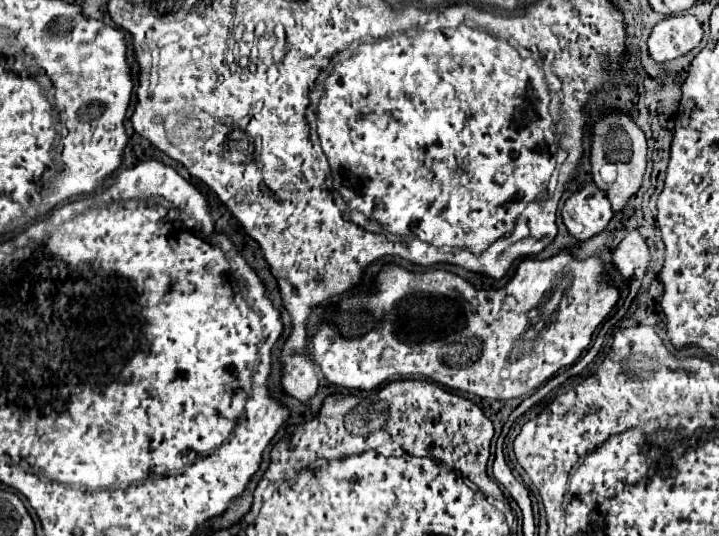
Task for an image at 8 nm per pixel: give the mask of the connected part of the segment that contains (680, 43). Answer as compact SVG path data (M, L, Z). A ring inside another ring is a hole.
M691 14L669 16L655 24L649 38L649 54L657 62L675 60L699 46L703 28Z

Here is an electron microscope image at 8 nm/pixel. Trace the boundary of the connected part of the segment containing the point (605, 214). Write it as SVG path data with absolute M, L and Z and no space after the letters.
M587 182L563 206L563 222L569 234L579 242L585 242L601 234L611 218L613 218L611 204L603 196L603 192L595 188L593 182Z

